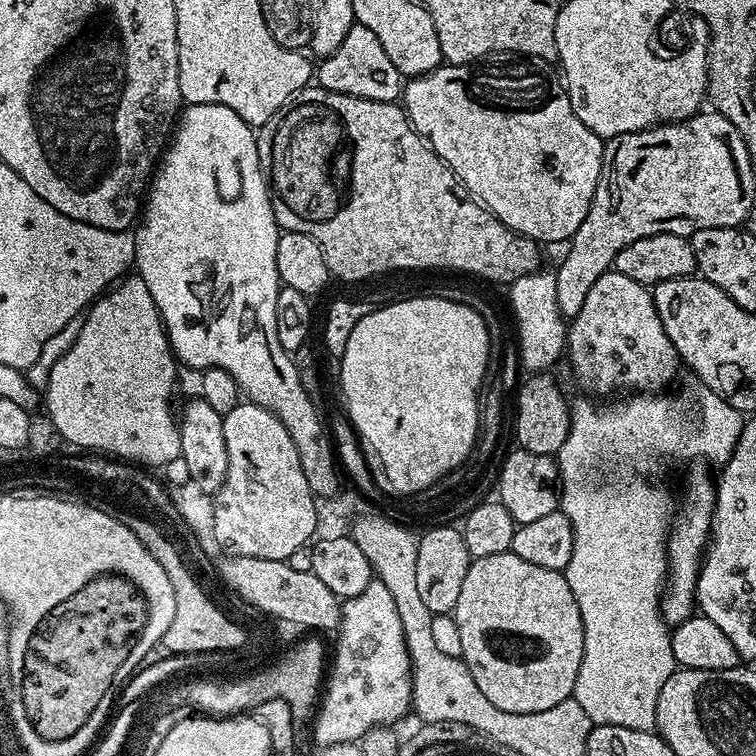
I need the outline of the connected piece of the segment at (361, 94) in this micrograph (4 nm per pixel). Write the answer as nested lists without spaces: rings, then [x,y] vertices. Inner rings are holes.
[[[355,22],[350,26],[350,30],[346,30],[342,46],[338,46],[334,54],[325,56],[319,61],[314,76],[321,88],[338,94],[350,94],[363,100],[396,102],[402,96],[400,71],[396,69],[394,62],[390,62],[386,50],[382,50],[382,42],[378,42],[378,37],[370,30],[366,30],[366,26]]]

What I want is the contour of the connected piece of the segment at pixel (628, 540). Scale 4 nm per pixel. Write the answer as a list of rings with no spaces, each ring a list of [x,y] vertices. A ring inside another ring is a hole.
[[[710,391],[703,393],[700,400],[700,420],[688,420],[686,413],[680,409],[680,404],[668,394],[632,394],[627,398],[620,398],[617,404],[609,408],[599,408],[588,400],[573,399],[570,404],[572,425],[566,434],[566,442],[562,442],[558,453],[560,466],[560,507],[559,511],[566,514],[570,520],[570,526],[574,532],[574,548],[570,554],[570,562],[563,574],[570,582],[570,590],[574,590],[574,602],[578,602],[578,614],[582,616],[582,634],[584,645],[582,646],[582,666],[578,666],[578,678],[572,691],[572,696],[586,710],[586,715],[592,719],[593,725],[605,724],[606,726],[626,726],[626,730],[653,731],[656,727],[656,707],[658,706],[658,694],[666,682],[678,671],[678,665],[672,649],[672,637],[669,625],[664,622],[664,615],[660,613],[660,598],[664,595],[666,581],[668,579],[668,530],[670,517],[674,512],[674,500],[668,493],[668,488],[660,484],[660,479],[668,472],[671,464],[680,464],[683,460],[713,460],[717,466],[727,464],[732,452],[736,449],[738,438],[744,429],[745,417],[734,406],[730,406],[722,398],[718,398]]]

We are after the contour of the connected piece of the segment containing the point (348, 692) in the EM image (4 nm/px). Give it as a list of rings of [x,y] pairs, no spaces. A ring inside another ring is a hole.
[[[373,579],[362,594],[347,597],[340,606],[340,623],[336,636],[336,653],[331,653],[322,699],[314,712],[316,740],[320,746],[359,742],[367,731],[384,725],[395,725],[404,715],[409,715],[412,706],[412,663],[398,618],[398,606],[381,580]]]

